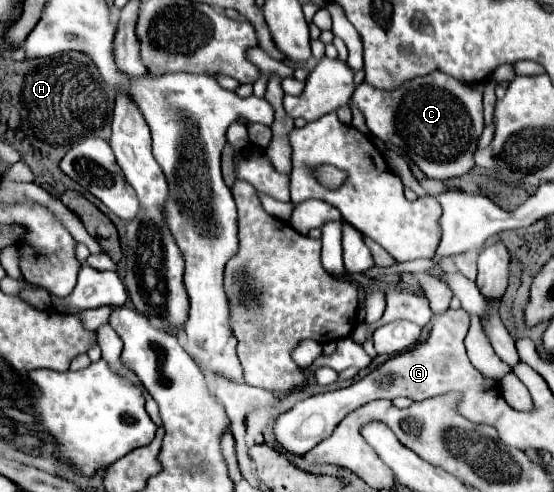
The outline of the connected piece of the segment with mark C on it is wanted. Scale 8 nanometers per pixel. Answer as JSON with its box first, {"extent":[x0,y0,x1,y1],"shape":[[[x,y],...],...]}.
{"extent":[351,72,483,180],"shape":[[[431,72],[427,76],[407,80],[401,88],[391,92],[377,90],[367,86],[367,82],[361,82],[353,92],[351,102],[363,112],[365,124],[373,136],[381,138],[385,144],[407,150],[407,156],[427,178],[447,180],[463,176],[475,166],[473,154],[483,132],[483,88],[483,82],[463,82],[443,72]]]}

